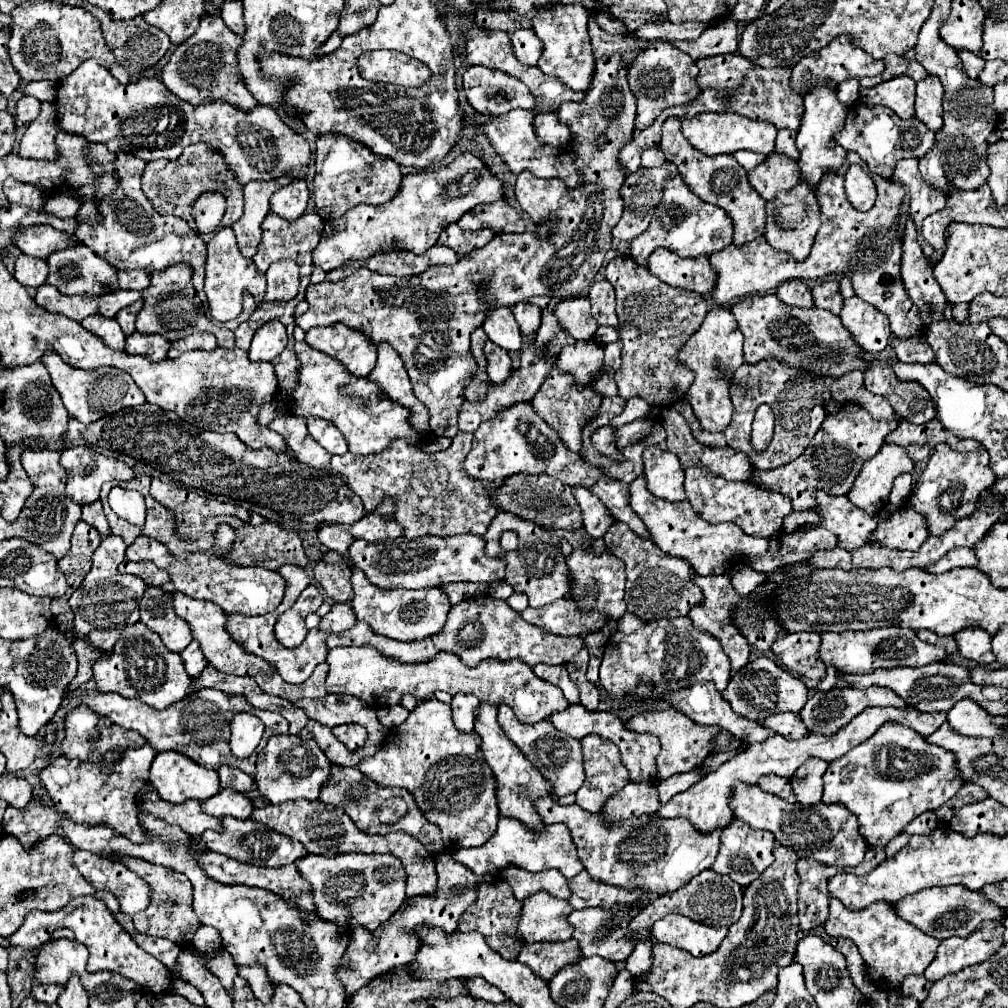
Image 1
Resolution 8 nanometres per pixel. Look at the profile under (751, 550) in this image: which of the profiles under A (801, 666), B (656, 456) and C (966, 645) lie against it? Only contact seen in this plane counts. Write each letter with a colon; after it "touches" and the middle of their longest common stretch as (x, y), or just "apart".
A: apart
B: touches (655, 495)
C: apart

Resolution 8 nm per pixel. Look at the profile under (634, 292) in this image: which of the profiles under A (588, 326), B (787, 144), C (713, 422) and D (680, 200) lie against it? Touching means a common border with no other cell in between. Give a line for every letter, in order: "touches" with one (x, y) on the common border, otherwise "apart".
A: apart
B: apart
C: touches (684, 343)
D: touches (636, 261)

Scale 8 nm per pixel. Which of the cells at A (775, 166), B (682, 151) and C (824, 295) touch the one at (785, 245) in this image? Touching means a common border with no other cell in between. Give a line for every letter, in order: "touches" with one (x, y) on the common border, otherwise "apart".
A: touches (783, 190)
B: touches (765, 217)
C: apart

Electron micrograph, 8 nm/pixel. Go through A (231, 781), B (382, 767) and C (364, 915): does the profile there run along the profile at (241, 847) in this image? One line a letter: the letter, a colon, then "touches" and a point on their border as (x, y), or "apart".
A: apart
B: apart
C: touches (300, 858)

